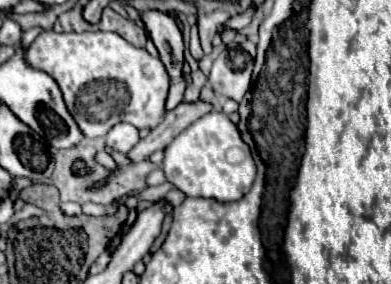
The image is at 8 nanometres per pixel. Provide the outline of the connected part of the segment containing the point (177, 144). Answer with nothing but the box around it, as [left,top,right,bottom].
[161,112,257,204]

